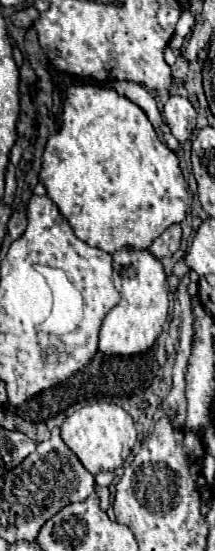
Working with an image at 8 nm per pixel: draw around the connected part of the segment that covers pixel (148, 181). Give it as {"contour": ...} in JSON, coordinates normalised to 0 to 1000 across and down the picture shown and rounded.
{"contour":[[[330,152],[312,160],[312,174],[293,185],[293,221],[284,232],[256,247],[237,247],[219,254],[209,265],[209,279],[200,279],[200,305],[181,312],[181,327],[209,334],[219,341],[219,356],[265,370],[274,385],[321,399],[330,414],[349,417],[349,428],[386,439],[405,439],[414,446],[451,446],[507,461],[526,461],[535,454],[563,454],[572,446],[619,446],[619,450],[693,450],[712,443],[721,432],[740,432],[795,407],[842,407],[870,385],[870,367],[879,367],[879,348],[870,348],[870,330],[851,323],[851,312],[833,305],[833,290],[823,283],[730,250],[721,232],[702,229],[684,207],[619,189],[600,178],[563,174],[535,160],[498,160],[498,156],[460,156],[460,152]]]}

